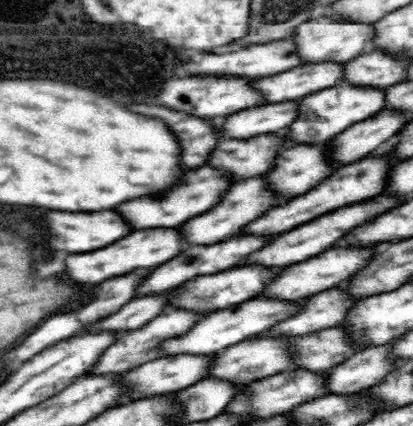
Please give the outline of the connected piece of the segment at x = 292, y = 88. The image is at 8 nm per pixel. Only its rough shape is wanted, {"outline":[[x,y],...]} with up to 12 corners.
{"outline":[[341,62],[295,64],[254,79],[266,102],[339,84]]}

